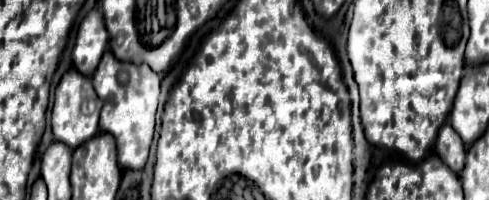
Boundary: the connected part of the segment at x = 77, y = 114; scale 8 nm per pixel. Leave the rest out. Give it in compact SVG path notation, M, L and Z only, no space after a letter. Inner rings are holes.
M71 68L63 74L57 90L55 90L55 104L51 114L51 126L53 136L59 142L65 142L69 148L77 148L89 138L93 138L99 132L99 112L103 102L95 96L95 108L93 108L93 82L85 74L79 74L79 70Z

